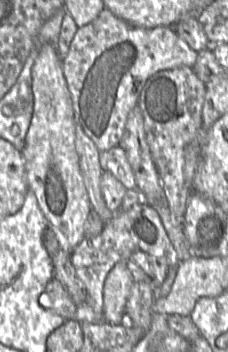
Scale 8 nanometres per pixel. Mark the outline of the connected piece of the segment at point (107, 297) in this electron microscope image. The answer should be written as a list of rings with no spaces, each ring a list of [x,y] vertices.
[[[126,261],[118,262],[108,273],[103,288],[103,320],[112,325],[126,321],[126,304],[134,279]]]

